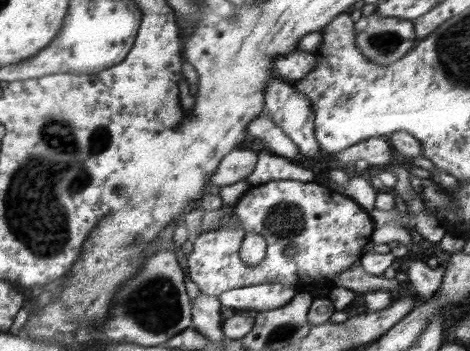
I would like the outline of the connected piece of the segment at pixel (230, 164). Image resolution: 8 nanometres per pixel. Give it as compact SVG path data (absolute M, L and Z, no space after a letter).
M256 149L232 150L232 154L228 154L228 158L221 162L213 178L213 188L220 189L228 184L245 180L256 166L257 154Z

